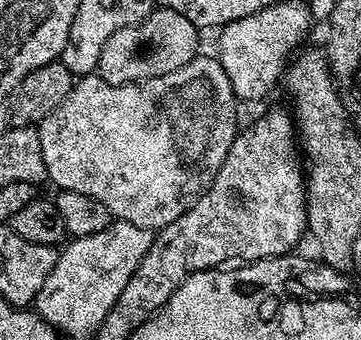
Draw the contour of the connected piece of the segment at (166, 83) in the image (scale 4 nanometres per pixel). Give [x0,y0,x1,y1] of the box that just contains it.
[37,54,237,232]

